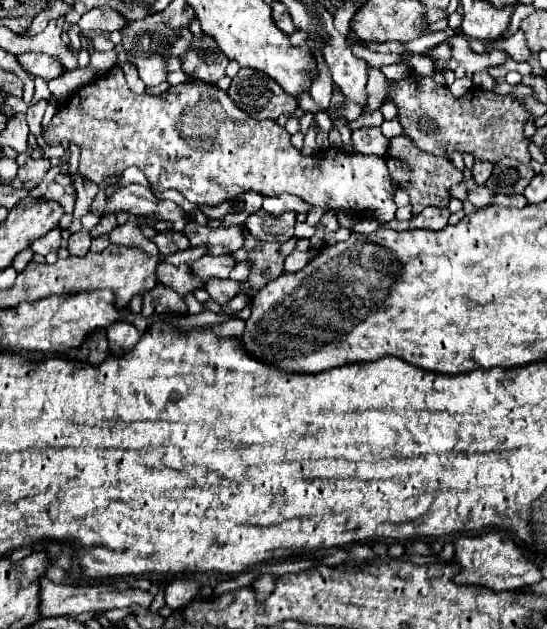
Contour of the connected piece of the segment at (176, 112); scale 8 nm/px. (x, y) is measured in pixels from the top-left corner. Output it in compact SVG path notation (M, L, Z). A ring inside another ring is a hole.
M110 70L106 76L92 80L90 84L76 90L66 104L54 114L50 128L42 132L44 140L50 144L58 144L60 140L68 140L80 148L80 166L78 172L92 180L94 184L102 182L108 176L122 174L128 166L138 166L148 178L154 190L178 190L192 204L218 206L222 202L236 200L238 196L250 192L258 192L262 196L278 196L282 192L294 194L308 202L310 206L326 207L329 210L350 210L350 212L372 212L378 222L390 222L396 214L394 192L398 186L392 182L386 160L378 156L364 154L346 154L340 148L328 148L320 152L320 158L304 156L290 144L290 134L276 120L254 120L246 112L230 102L230 96L208 82L184 82L172 86L160 96L134 94L128 90L122 70ZM186 114L198 114L202 122L214 122L214 142L206 146L206 150L194 150L186 138L178 138L178 122L186 126Z

